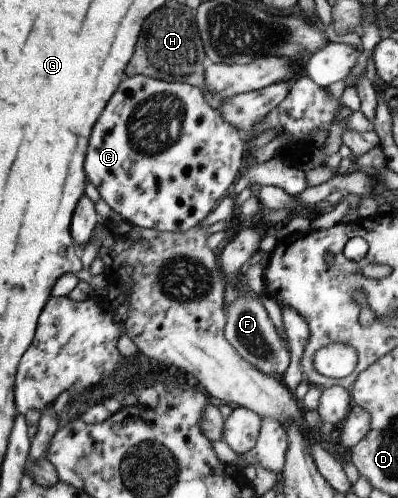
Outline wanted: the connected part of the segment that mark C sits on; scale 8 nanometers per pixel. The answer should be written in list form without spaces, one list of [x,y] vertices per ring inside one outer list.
[[[135,75],[128,80],[124,80],[118,90],[114,92],[114,96],[110,98],[110,102],[106,104],[104,112],[100,114],[100,118],[94,124],[92,136],[90,136],[90,144],[88,144],[88,152],[86,152],[86,162],[84,162],[85,176],[90,179],[90,182],[96,187],[100,193],[100,197],[112,209],[118,213],[122,220],[134,224],[142,229],[149,229],[159,232],[184,233],[192,228],[198,227],[209,216],[222,199],[231,192],[231,189],[236,184],[241,172],[244,170],[244,156],[248,150],[247,144],[242,140],[239,132],[222,116],[221,112],[214,110],[200,88],[194,87],[187,83],[177,81],[162,81],[145,75]]]

